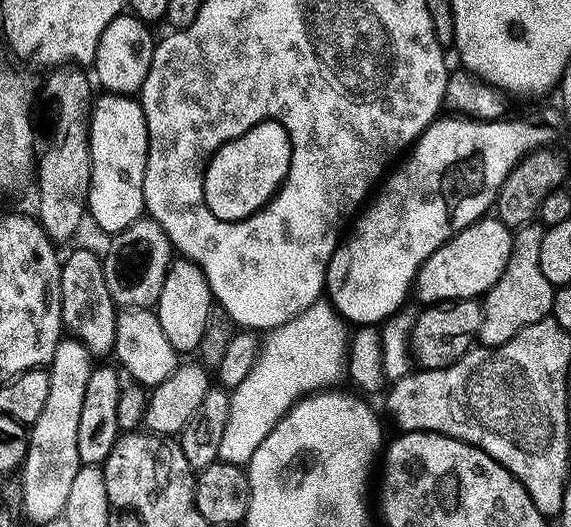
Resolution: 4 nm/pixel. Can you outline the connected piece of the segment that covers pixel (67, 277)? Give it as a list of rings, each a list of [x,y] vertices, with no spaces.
[[[77,248],[69,257],[66,255],[62,259],[59,302],[64,331],[94,357],[108,357],[115,346],[115,326],[119,309],[111,298],[111,290],[107,290],[105,262],[100,255],[96,256],[89,248]]]

